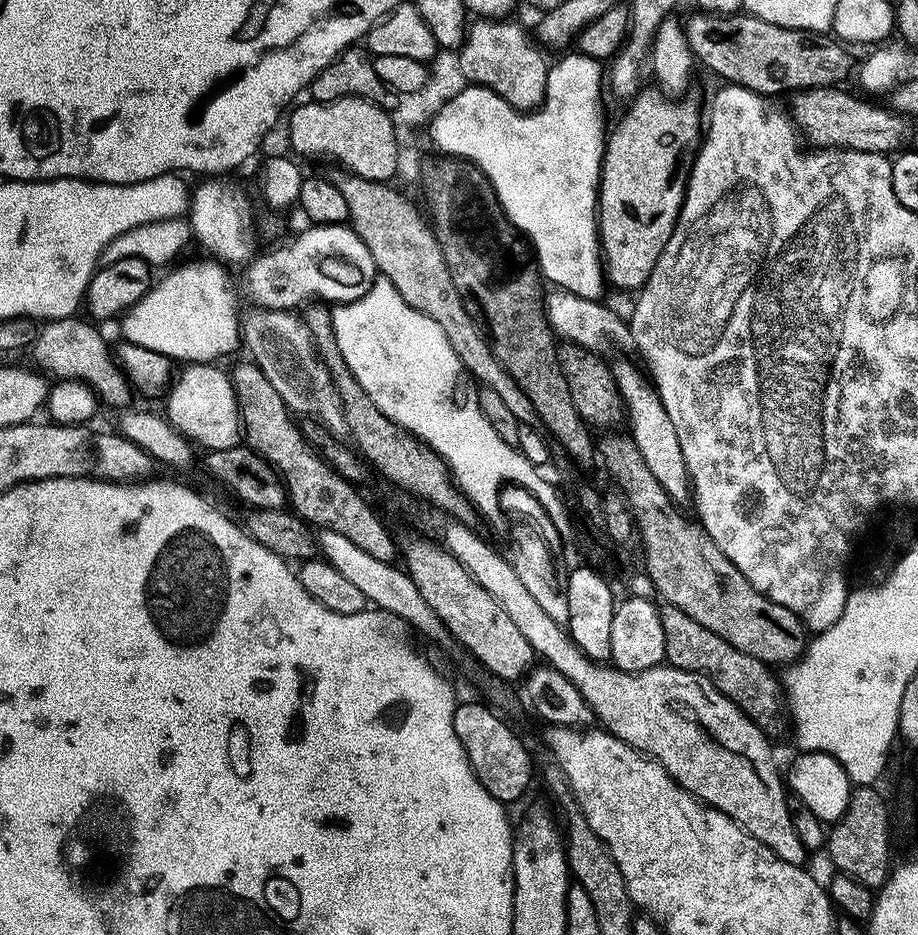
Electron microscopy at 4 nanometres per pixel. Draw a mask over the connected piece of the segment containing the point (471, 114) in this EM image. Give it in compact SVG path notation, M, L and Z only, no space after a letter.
M575 55L551 65L548 93L538 110L520 111L490 88L468 86L433 117L426 132L441 157L467 160L484 171L507 223L523 234L531 247L532 244L536 247L535 263L549 285L552 283L557 289L573 292L584 300L600 302L605 299L606 269L600 246L598 209L604 149L610 139L609 129L604 129L606 68L601 61Z

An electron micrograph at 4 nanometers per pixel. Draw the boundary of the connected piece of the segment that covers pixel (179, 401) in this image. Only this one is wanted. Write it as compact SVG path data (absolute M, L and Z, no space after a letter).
M196 362L185 367L188 369L181 376L179 373L178 379L171 385L166 396L167 419L187 441L206 448L209 453L237 448L242 444L242 417L236 387L232 385L232 377L227 371L204 363Z

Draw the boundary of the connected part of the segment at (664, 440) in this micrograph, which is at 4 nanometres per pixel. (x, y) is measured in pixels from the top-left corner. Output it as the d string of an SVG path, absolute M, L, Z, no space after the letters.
M632 364L611 365L614 382L624 399L627 421L631 424L630 435L636 441L642 458L646 458L646 466L650 472L662 482L662 486L670 494L677 505L693 499L692 485L688 478L686 458L682 454L682 442L678 442L678 430L674 430L674 422L670 422L670 414L666 414L666 406L660 400L655 383L647 375L644 376Z

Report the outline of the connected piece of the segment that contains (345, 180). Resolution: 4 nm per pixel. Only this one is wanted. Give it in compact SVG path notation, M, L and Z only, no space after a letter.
M339 171L331 173L330 179L345 195L352 216L351 225L368 246L379 273L395 286L408 305L442 326L465 371L483 387L497 391L521 426L543 431L544 423L534 410L530 398L506 371L489 339L481 327L479 330L470 314L466 298L453 282L444 250L431 223L427 223L421 212L391 185L370 182L352 173Z

